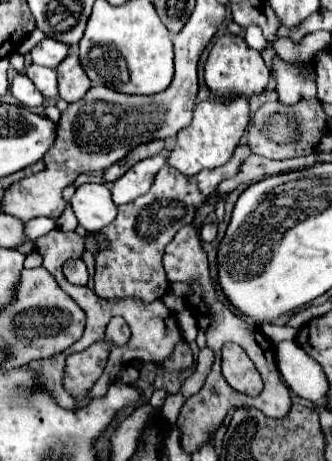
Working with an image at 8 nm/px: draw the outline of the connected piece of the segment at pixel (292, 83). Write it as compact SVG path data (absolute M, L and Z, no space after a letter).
M280 59L272 63L272 75L276 77L276 93L280 103L294 105L302 99L316 97L316 83L312 79L302 79L302 71L304 67L296 67L294 63L286 63Z

